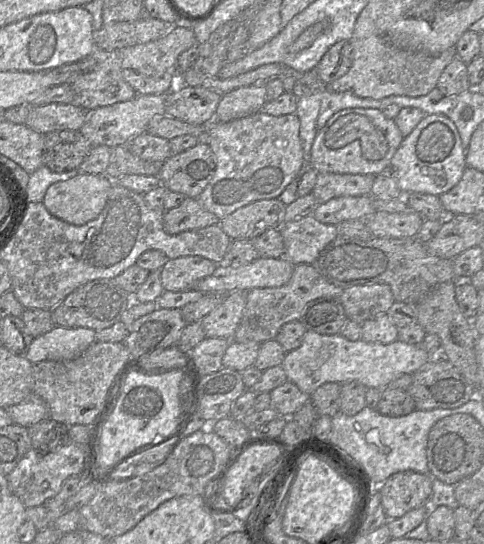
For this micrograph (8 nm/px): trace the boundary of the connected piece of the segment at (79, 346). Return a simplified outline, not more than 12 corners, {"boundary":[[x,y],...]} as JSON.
{"boundary":[[54,326],[33,339],[31,363],[72,360],[96,341],[90,328]]}

